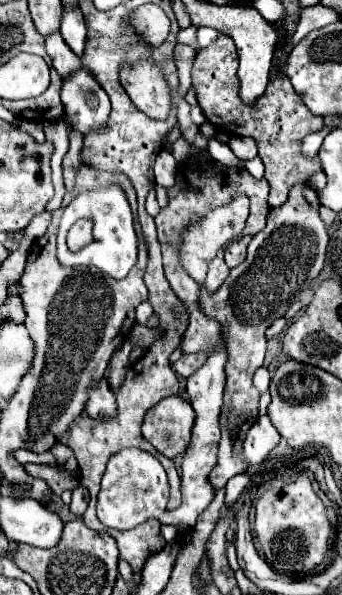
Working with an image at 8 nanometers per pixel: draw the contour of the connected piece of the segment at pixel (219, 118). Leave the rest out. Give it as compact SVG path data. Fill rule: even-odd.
M279 22L275 23L274 27L280 32L280 40L277 42L277 49L273 58L274 63L279 66L279 70L271 78L267 90L257 98L255 104L245 104L239 98L237 48L233 46L231 38L227 38L225 34L221 34L219 40L215 40L205 50L197 52L197 58L193 64L193 88L197 92L197 100L205 112L207 122L211 122L215 126L215 130L225 132L227 136L251 136L251 138L255 138L255 142L259 146L259 158L265 164L263 178L269 182L269 188L271 188L267 204L269 206L281 206L287 200L293 184L305 182L311 174L321 172L319 156L303 158L301 140L309 132L321 130L325 120L307 110L303 100L295 94L289 78L283 74L283 66L287 64L287 56L289 56L285 52L287 37L283 35L283 26Z

